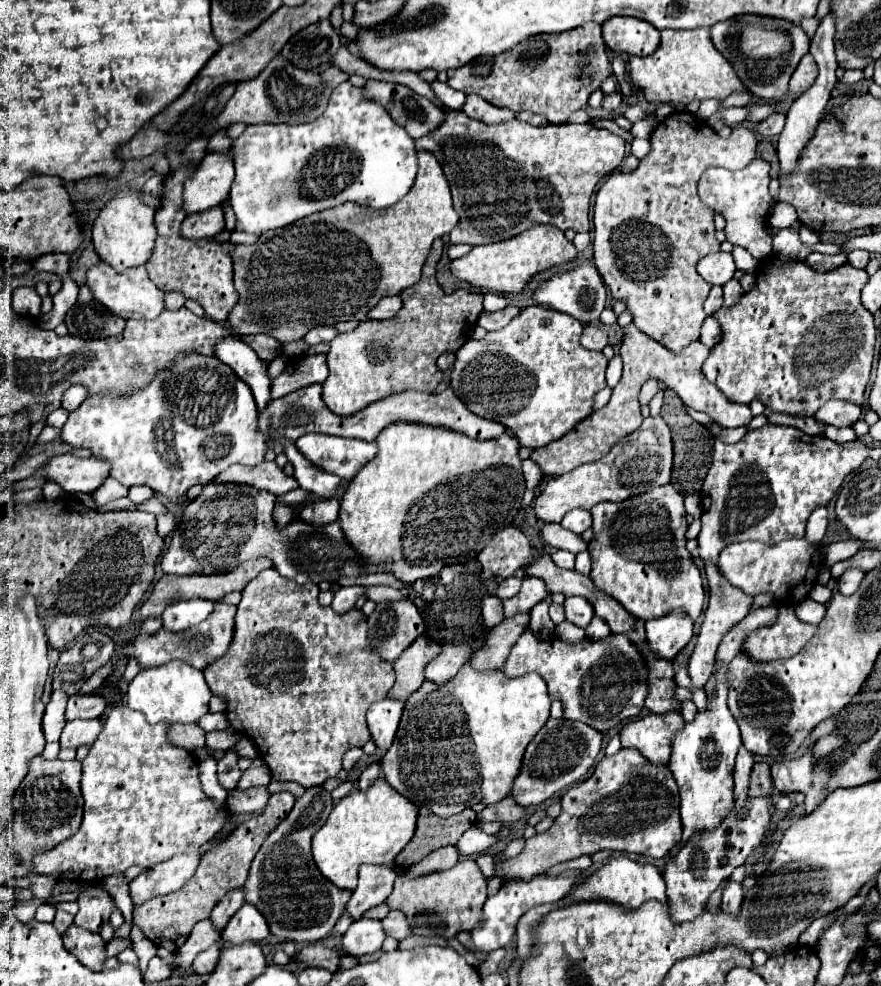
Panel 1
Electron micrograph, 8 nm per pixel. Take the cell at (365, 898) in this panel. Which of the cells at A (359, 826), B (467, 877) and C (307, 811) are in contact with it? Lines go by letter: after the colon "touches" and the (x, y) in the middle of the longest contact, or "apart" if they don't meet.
A: touches (360, 866)
B: touches (392, 886)
C: touches (347, 901)

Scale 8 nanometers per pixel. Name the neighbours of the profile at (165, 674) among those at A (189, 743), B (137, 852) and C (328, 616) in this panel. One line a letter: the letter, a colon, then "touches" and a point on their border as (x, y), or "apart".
A: touches (183, 723)
B: touches (144, 716)
C: touches (207, 683)

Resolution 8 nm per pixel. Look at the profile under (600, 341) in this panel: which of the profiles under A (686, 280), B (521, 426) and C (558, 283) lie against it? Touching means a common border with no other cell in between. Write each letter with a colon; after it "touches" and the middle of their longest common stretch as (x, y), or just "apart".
A: apart
B: touches (583, 345)
C: touches (590, 323)

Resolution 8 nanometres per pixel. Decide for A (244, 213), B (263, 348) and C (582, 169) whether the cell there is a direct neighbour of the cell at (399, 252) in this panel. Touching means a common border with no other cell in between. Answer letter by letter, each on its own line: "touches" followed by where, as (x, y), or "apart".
A: touches (354, 202)
B: touches (265, 334)
C: touches (448, 185)

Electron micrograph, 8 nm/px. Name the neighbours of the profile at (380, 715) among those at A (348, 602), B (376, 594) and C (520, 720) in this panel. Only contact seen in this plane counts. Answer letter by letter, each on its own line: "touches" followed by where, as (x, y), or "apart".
A: apart
B: apart
C: touches (396, 730)

